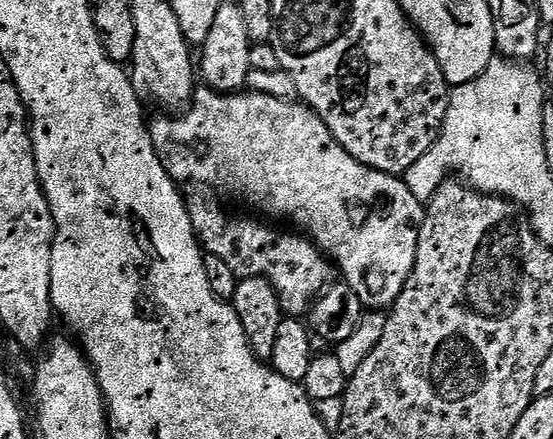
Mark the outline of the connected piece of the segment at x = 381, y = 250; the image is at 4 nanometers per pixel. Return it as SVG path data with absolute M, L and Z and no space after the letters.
M201 88L193 95L191 105L180 116L161 116L148 123L151 144L163 164L163 168L173 177L173 181L178 184L184 182L198 182L198 187L208 188L226 199L238 198L241 202L246 202L249 206L254 206L257 210L262 210L270 219L286 218L289 222L294 222L298 231L304 232L308 237L316 242L318 248L335 263L336 269L345 274L349 274L347 284L359 296L362 307L369 310L385 310L392 307L393 303L403 292L411 272L415 268L417 259L417 245L421 235L421 226L425 223L425 206L407 188L404 177L395 174L384 174L378 170L372 170L369 166L359 164L340 144L335 140L335 136L327 128L327 124L311 107L302 104L297 100L287 98L276 98L261 94L258 90L248 92L222 92L220 90L210 90Z

